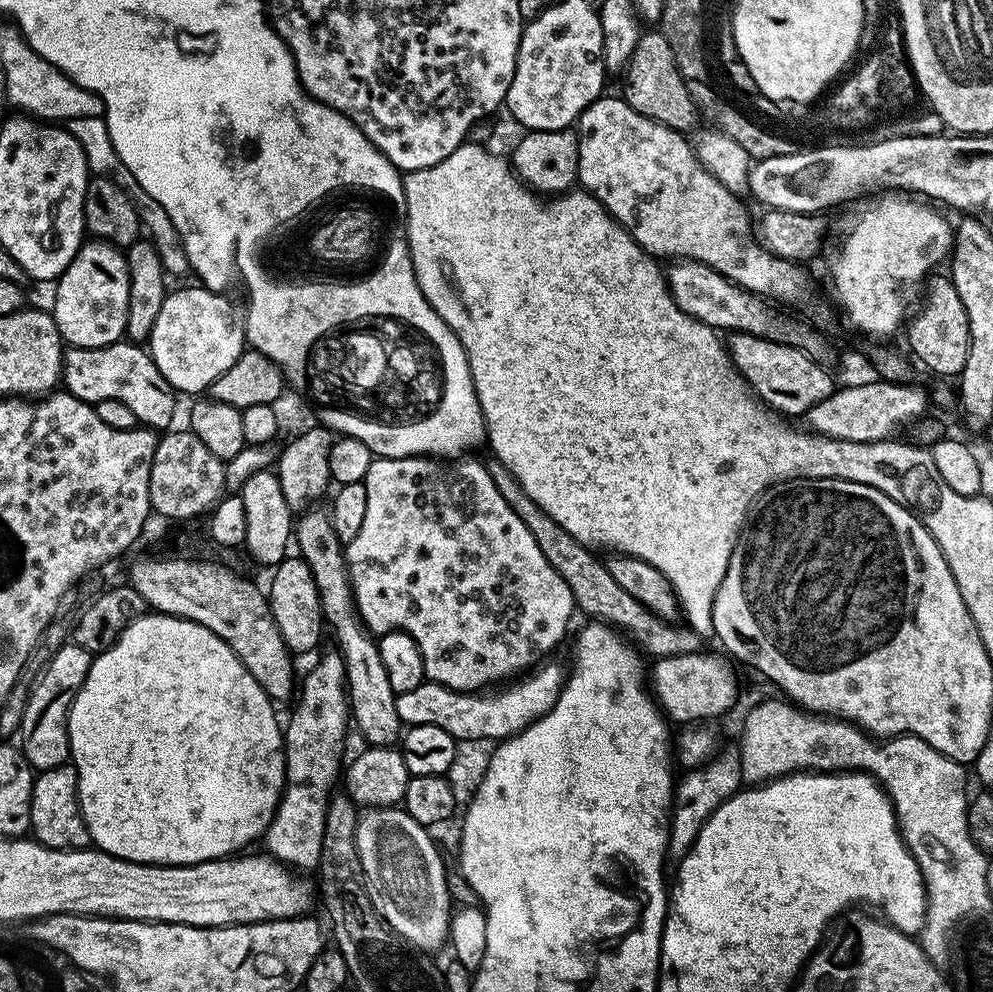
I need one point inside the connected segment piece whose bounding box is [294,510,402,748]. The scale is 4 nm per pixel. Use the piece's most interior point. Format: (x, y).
(372, 701)

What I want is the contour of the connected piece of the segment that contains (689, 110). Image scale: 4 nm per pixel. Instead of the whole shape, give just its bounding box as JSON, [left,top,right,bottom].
[622,31,698,134]

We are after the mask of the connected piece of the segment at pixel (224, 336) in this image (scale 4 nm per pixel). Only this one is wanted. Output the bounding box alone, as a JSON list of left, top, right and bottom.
[150,286,246,394]

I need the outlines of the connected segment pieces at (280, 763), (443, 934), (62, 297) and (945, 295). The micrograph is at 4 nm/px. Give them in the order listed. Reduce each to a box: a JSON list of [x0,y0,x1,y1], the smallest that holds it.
[[68,614,284,864],[356,807,454,952],[50,238,130,348],[907,275,968,378]]

